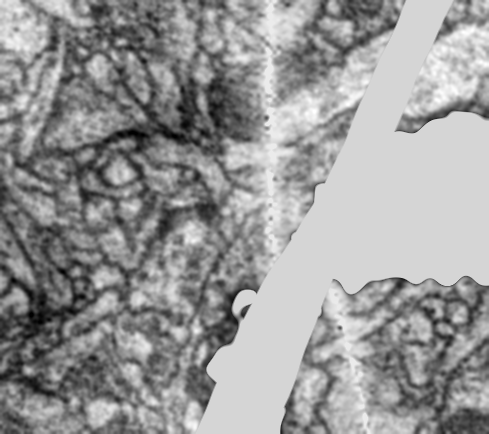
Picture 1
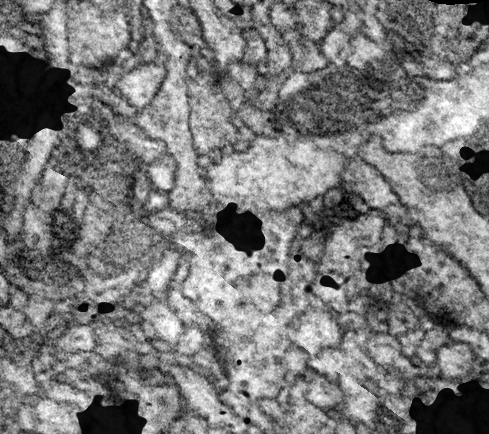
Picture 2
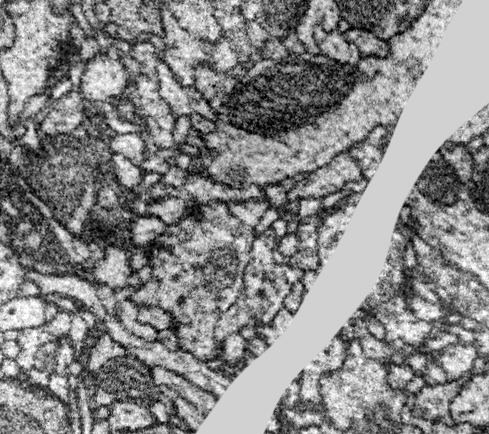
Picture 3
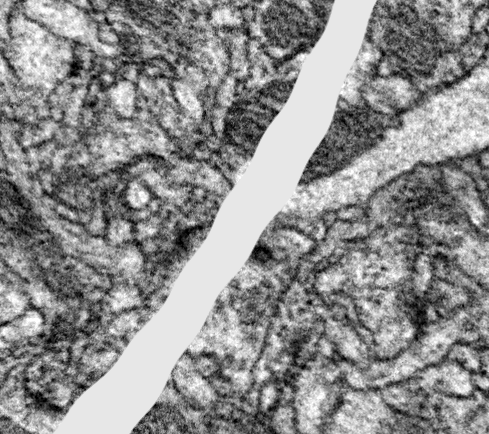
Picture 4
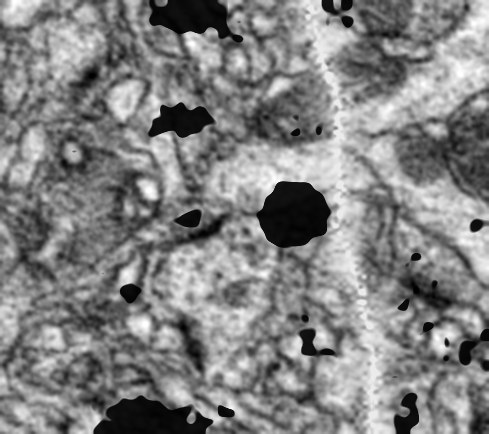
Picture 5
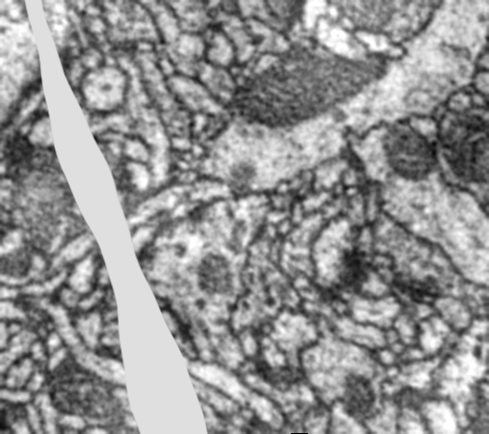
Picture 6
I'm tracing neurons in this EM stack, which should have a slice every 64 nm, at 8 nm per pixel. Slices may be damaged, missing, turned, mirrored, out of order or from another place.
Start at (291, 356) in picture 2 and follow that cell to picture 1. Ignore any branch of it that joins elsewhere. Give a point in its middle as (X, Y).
(201, 354)

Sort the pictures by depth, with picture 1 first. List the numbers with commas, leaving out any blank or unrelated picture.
1, 4, 3, 6, 5, 2

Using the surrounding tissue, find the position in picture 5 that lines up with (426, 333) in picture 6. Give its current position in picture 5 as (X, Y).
(434, 338)

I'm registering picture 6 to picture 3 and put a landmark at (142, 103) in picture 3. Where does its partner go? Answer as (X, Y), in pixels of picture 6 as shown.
(150, 110)

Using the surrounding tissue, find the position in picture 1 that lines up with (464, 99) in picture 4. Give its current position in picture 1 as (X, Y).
(446, 54)

